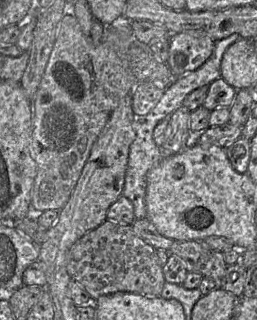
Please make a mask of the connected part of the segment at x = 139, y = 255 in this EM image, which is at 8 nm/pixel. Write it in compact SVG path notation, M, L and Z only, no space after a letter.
M106 219L97 228L83 235L70 249L67 256L67 271L74 281L79 283L91 296L93 302L103 295L116 292L138 293L158 297L164 287L163 268L156 255L156 249L140 238L131 225L120 224Z

